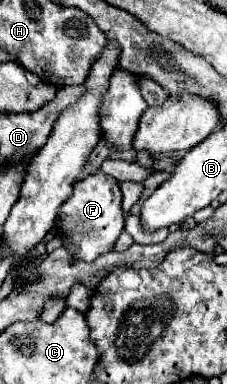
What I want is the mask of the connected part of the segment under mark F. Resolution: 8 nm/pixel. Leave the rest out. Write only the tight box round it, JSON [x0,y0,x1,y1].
[58,173,124,263]

